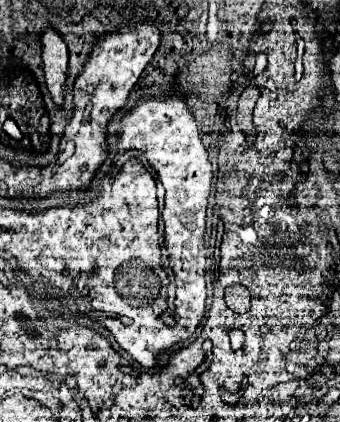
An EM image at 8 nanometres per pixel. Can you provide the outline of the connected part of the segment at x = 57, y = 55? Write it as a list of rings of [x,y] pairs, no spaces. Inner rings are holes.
[[[44,33],[42,59],[48,91],[52,95],[52,101],[60,109],[64,103],[64,83],[68,77],[68,49],[58,33]]]

